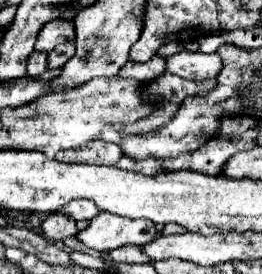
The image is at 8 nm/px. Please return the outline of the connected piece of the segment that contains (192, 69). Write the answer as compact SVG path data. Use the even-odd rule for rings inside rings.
M184 49L166 57L166 71L190 81L214 79L220 73L220 69L222 61L216 53L192 53Z

